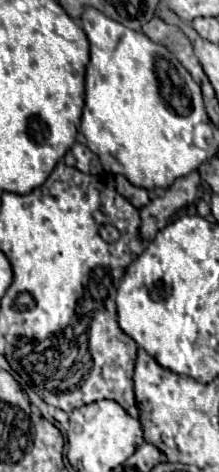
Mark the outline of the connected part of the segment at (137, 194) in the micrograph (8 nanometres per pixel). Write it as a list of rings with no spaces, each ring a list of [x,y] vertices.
[[[115,175],[115,187],[117,187],[117,191],[119,191],[127,201],[131,201],[131,205],[135,205],[137,209],[141,209],[143,205],[149,203],[147,191],[141,189],[141,187],[131,185],[123,175]]]

